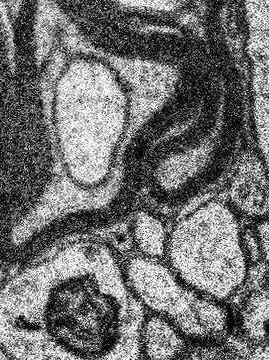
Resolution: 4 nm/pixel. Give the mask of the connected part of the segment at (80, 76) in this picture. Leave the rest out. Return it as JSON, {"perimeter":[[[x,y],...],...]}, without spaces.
{"perimeter":[[[90,57],[70,58],[56,87],[55,132],[64,169],[80,186],[96,186],[108,178],[116,150],[122,147],[128,118],[124,86],[108,66]]]}

